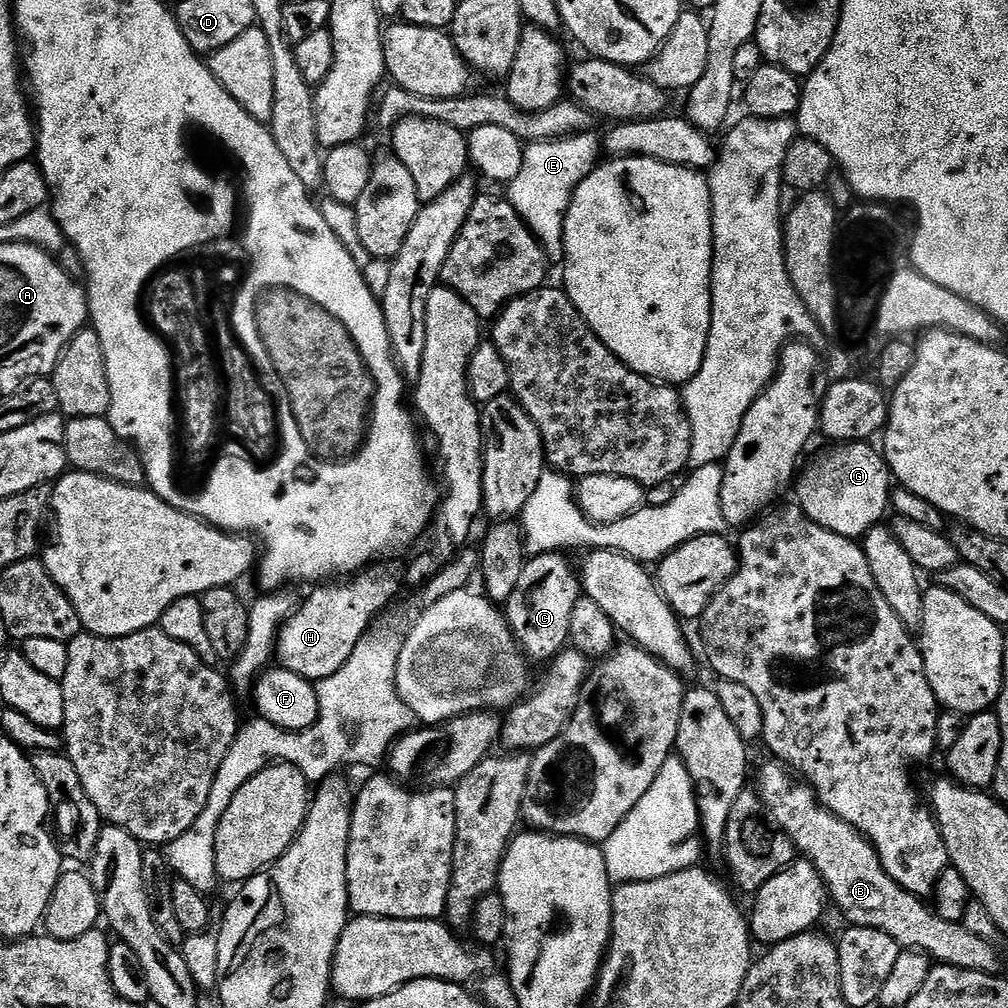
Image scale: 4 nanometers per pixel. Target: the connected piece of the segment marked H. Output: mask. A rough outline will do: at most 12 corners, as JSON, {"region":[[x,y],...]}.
{"region":[[388,568],[316,586],[275,663],[328,680],[400,592]]}

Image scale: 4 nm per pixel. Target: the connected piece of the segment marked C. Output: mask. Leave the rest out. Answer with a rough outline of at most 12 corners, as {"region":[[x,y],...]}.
{"region":[[567,555],[525,563],[506,605],[529,661],[555,660],[569,643],[582,595]]}

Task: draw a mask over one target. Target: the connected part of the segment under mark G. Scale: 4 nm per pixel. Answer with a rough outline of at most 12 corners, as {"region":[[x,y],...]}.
{"region":[[849,441],[795,483],[811,520],[848,539],[877,527],[892,475]]}

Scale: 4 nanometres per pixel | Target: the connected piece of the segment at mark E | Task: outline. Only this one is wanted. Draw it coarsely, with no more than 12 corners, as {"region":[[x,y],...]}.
{"region":[[595,131],[537,140],[506,198],[549,261],[572,193],[602,160]]}

